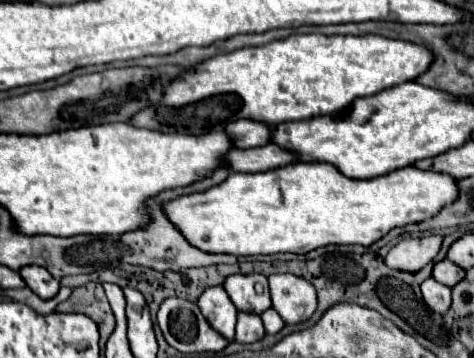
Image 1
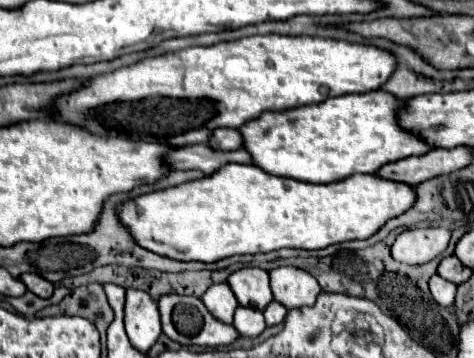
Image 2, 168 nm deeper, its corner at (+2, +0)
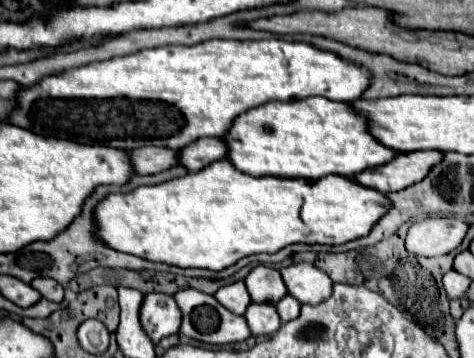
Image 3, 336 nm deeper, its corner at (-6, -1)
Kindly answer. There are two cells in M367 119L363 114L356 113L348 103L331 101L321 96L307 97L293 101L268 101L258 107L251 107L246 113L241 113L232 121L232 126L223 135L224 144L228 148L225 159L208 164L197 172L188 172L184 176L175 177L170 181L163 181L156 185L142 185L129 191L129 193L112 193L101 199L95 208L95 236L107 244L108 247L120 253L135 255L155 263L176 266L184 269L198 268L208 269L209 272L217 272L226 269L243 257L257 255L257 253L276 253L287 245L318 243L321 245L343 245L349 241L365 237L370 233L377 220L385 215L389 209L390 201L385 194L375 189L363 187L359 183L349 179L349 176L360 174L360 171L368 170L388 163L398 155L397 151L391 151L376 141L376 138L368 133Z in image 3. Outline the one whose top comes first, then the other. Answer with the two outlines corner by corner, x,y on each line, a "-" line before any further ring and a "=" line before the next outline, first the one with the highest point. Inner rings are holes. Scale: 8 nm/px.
321,96
307,97
304,100
268,101
258,107
251,107
246,113
234,118
232,126
222,137
228,148
225,160
237,171
253,177
318,180
330,174
346,177
360,174
360,171
384,165
398,155
397,151
384,147
368,133
366,120
363,114
356,113
348,103
331,101
=
221,159
200,171
188,172
170,181
142,185
126,194
106,195
95,208
95,236
120,253
184,269
196,267
217,272
235,265
243,257
276,253
287,245
343,245
365,237
377,220
387,213
389,205
385,194
354,183
343,175
330,174
318,180
253,177
237,171
228,160

